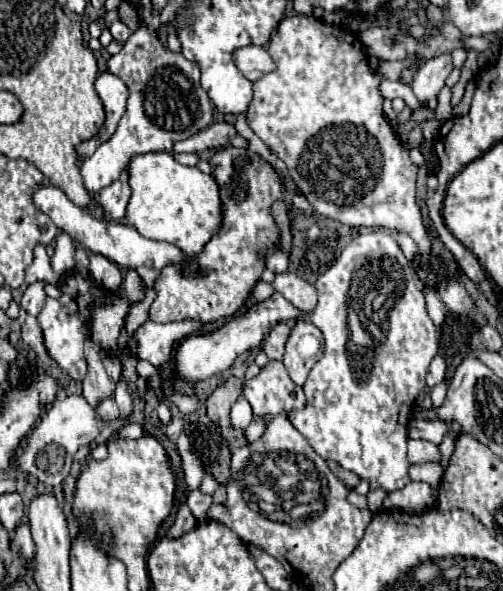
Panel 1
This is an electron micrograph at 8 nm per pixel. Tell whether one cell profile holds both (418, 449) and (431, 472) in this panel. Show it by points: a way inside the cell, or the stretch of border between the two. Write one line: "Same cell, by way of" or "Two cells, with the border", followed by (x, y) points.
Two cells, with the border (410, 465), (419, 465), (427, 462), (438, 462), (441, 464)

